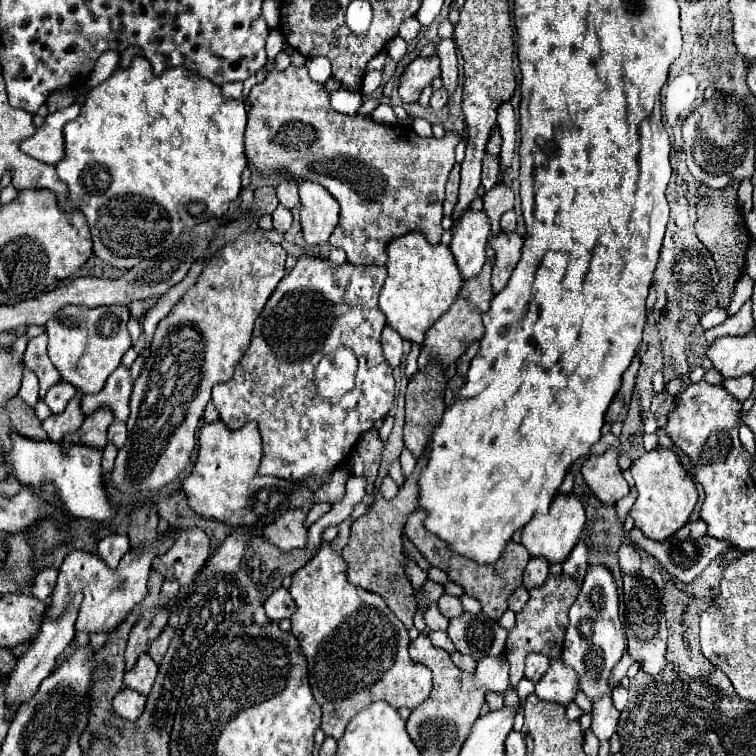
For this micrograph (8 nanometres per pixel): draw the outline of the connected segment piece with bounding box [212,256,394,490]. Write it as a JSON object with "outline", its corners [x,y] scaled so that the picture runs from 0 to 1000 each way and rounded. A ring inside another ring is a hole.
{"outline":[[[397,339],[389,357],[370,370],[354,394],[347,415],[336,426],[333,455],[312,484],[307,503],[280,513],[280,532],[291,545],[291,556],[304,569],[320,566],[331,556],[341,558],[349,585],[344,627],[376,635],[405,635],[415,648],[463,603],[474,579],[487,571],[500,553],[513,548],[521,532],[521,497],[503,460],[503,439],[511,431],[511,421],[500,407],[500,389],[508,368],[511,357],[505,352],[468,352],[463,347],[442,352],[437,344]],[[450,458],[460,458],[474,474],[474,511],[458,519],[450,532],[437,532],[418,519],[415,487],[431,468]]]}

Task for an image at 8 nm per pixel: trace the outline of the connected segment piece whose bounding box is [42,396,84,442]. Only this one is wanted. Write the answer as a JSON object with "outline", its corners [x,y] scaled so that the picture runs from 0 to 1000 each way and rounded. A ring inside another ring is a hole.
{"outline":[[[98,524],[98,526],[90,532],[90,537],[87,537],[85,545],[69,548],[66,553],[56,556],[56,566],[63,571],[66,582],[79,585],[79,579],[82,579],[85,574],[101,571],[108,558],[111,558],[111,548],[108,548],[108,542],[106,542],[106,537],[103,537],[103,524]]]}

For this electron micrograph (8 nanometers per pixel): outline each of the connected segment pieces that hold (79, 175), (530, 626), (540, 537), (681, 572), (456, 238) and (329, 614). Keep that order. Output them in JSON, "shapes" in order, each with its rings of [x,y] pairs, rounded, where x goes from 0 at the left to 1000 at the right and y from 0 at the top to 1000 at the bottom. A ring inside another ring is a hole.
{"shapes":[[[[177,74],[175,85],[169,90],[156,90],[132,108],[130,114],[119,116],[111,138],[106,140],[106,151],[98,161],[90,161],[85,169],[85,185],[87,185],[87,206],[79,217],[74,217],[74,228],[79,238],[90,246],[90,262],[101,270],[103,278],[114,286],[122,307],[122,320],[124,320],[124,336],[138,344],[140,349],[148,349],[161,357],[172,357],[180,352],[188,341],[204,341],[209,339],[217,328],[228,325],[230,315],[243,302],[259,299],[265,291],[280,283],[296,283],[302,278],[302,270],[317,257],[317,233],[320,225],[325,222],[325,206],[323,206],[323,167],[325,167],[325,143],[323,132],[315,130],[299,130],[294,119],[280,111],[278,106],[262,103],[259,98],[251,98],[246,90],[222,90],[214,101],[206,101],[201,95],[201,87],[193,77]]],[[[728,759],[725,767],[701,780],[701,794],[696,802],[683,812],[683,828],[672,836],[669,847],[669,873],[675,876],[675,905],[683,907],[693,894],[693,876],[696,868],[704,862],[722,865],[725,870],[741,870],[743,862],[743,844],[751,828],[751,804],[759,799],[767,783],[765,765],[743,759]]],[[[738,653],[730,661],[725,683],[706,683],[690,698],[690,720],[698,725],[704,735],[720,735],[728,746],[746,743],[746,738],[751,738],[754,728],[765,717],[772,690],[775,690],[775,680],[770,664],[759,653]]],[[[921,688],[921,690],[910,690],[902,701],[897,701],[897,706],[892,706],[892,712],[886,712],[884,717],[865,717],[860,712],[854,712],[849,706],[849,701],[844,698],[836,698],[833,701],[833,717],[839,717],[839,722],[854,728],[857,733],[862,733],[878,751],[881,757],[899,767],[899,770],[915,770],[947,735],[958,733],[963,725],[966,725],[966,717],[958,717],[958,714],[950,714],[950,712],[939,712],[937,704],[934,704],[934,690],[929,688]]],[[[616,278],[598,304],[595,331],[611,368],[624,368],[640,352],[640,328],[648,312],[648,294],[640,280]]],[[[429,717],[426,725],[397,754],[386,759],[384,786],[392,796],[392,810],[384,817],[384,836],[397,849],[397,857],[407,873],[410,910],[415,915],[418,929],[426,937],[423,963],[431,974],[442,974],[444,979],[450,979],[463,950],[495,926],[508,926],[521,937],[537,934],[545,939],[566,923],[571,913],[571,889],[561,878],[553,878],[542,870],[540,833],[519,812],[505,788],[479,780],[460,770],[458,743],[450,735],[450,730],[437,728],[434,717]]]]}

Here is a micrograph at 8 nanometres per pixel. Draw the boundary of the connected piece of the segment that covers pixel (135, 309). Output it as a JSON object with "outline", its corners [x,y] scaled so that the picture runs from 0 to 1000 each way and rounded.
{"outline":[[[198,394],[198,397],[190,397],[190,399],[175,399],[172,402],[172,418],[175,421],[180,421],[180,423],[185,423],[185,418],[196,410],[196,407],[201,407],[206,402],[206,394]]]}

